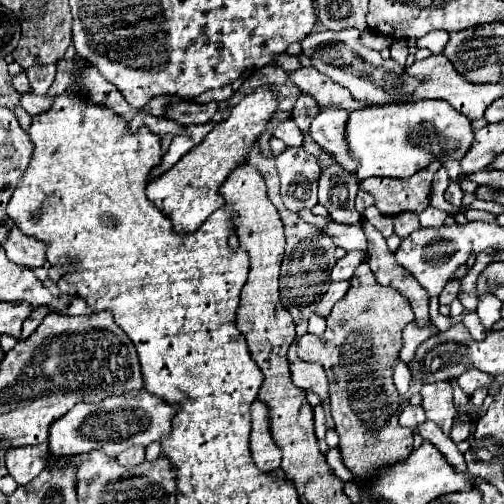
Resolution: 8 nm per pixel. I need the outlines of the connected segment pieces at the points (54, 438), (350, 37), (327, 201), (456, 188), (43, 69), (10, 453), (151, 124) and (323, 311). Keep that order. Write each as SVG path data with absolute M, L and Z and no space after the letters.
M147 390L111 396L99 404L75 404L71 412L51 424L49 446L55 456L87 454L93 450L103 450L107 456L117 456L133 444L149 446L151 442L159 442L163 436L171 434L171 420L175 412L175 406L169 406L165 400L149 394Z
M347 28L347 32L319 32L309 34L305 40L301 40L303 54L311 58L313 66L327 74L337 84L351 90L355 100L365 100L373 106L387 104L387 102L407 102L401 98L403 94L411 94L419 82L415 78L407 78L405 68L401 68L395 60L383 60L379 52L365 48L359 42L359 32L355 28Z
M333 162L331 166L327 166L321 172L321 178L319 178L319 204L329 210L329 216L333 220L339 220L339 222L345 222L345 224L357 224L357 222L361 222L361 214L355 210L357 190L359 190L359 178L355 174L343 170L343 166L339 162Z
M451 182L445 192L445 200L449 200L453 206L461 208L461 198L463 198L463 190L461 190L459 182Z
M35 64L25 70L31 82L33 94L47 94L53 78L55 78L55 64Z
M47 442L39 446L11 448L5 452L5 466L9 474L15 478L15 482L19 486L25 486L47 466L47 454Z
M145 112L135 114L135 118L131 118L127 122L127 126L131 132L137 132L141 126L147 126L147 128L151 128L153 134L159 134L159 136L165 136L165 134L177 136L177 134L183 134L183 130L185 130L185 126L179 126L177 122L171 122L171 120L161 118L161 116L145 114Z
M335 282L335 284L331 284L329 290L323 294L323 298L321 298L321 302L319 302L319 306L317 306L315 312L319 316L327 318L329 312L331 312L331 308L333 308L333 304L337 300L341 300L347 294L347 290L349 290L349 282Z

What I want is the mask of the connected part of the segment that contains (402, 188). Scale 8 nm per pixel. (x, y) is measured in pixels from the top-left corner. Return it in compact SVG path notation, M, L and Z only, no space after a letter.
M433 162L403 182L397 178L367 178L361 180L361 190L375 198L377 210L385 216L397 216L401 212L419 214L429 206L431 182L439 168L441 166Z

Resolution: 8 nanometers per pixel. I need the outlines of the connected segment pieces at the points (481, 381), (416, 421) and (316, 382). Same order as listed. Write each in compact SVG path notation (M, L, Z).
M467 370L465 374L461 374L457 378L459 386L463 388L465 394L473 394L477 388L491 388L495 384L495 376L491 374L483 374L481 370Z
M405 406L405 410L401 412L401 424L407 426L407 428L417 428L419 424L423 424L427 418L425 418L425 410L421 406Z
M299 360L299 362L289 364L289 372L291 372L291 380L293 380L293 384L297 388L311 390L319 398L327 398L329 396L327 376L325 376L325 370L319 364Z

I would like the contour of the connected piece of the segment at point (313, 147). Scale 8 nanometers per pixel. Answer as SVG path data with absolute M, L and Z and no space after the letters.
M305 132L303 134L303 148L307 150L307 152L311 152L315 158L319 158L319 156L323 156L325 154L325 150L311 138L311 134L309 132Z

